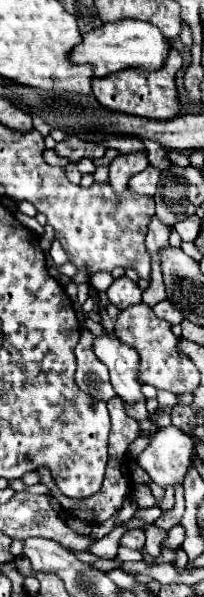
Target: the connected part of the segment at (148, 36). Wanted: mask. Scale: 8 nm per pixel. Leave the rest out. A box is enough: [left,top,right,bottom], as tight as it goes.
[69,19,171,77]

